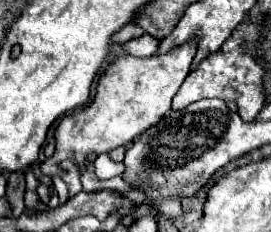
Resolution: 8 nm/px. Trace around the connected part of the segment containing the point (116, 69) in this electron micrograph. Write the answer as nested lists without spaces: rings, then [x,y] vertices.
[[[186,42],[170,50],[164,56],[150,58],[134,58],[124,56],[114,60],[106,72],[100,76],[100,84],[96,90],[94,102],[82,112],[74,112],[64,117],[56,128],[56,152],[52,158],[40,164],[42,176],[60,176],[68,184],[70,198],[82,192],[80,176],[84,170],[90,170],[92,162],[88,162],[88,154],[108,154],[118,146],[130,146],[138,134],[154,126],[166,116],[172,106],[172,98],[180,90],[184,78],[190,72],[190,62],[196,54],[196,44]]]

